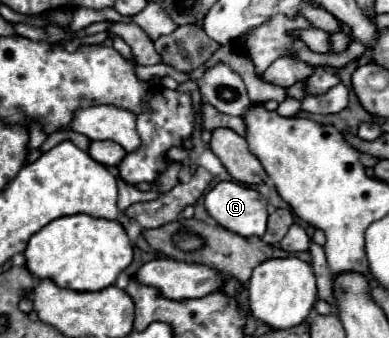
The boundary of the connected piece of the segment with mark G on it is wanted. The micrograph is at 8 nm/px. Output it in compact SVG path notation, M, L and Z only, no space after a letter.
M225 181L205 195L207 213L227 231L241 237L263 237L267 225L267 201L251 187Z

